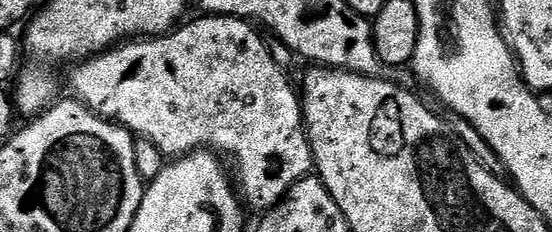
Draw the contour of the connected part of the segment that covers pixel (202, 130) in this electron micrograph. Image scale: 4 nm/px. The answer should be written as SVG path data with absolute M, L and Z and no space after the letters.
M200 16L197 22L192 22L189 26L183 26L173 29L163 36L153 37L151 40L132 40L127 44L117 45L115 48L105 50L103 54L97 54L81 61L73 69L77 70L72 74L73 91L71 90L71 93L79 101L83 102L89 110L93 110L100 117L115 122L118 126L125 126L127 130L132 131L136 138L145 138L153 142L165 156L183 156L205 149L209 152L215 152L225 159L233 158L237 162L236 174L234 170L234 186L242 199L243 205L249 211L260 210L259 212L267 212L273 206L279 206L288 197L290 188L295 182L301 182L304 178L309 177L314 170L312 149L308 143L308 131L304 128L301 95L298 93L297 87L295 90L288 83L283 68L276 63L275 56L268 51L267 44L260 39L259 32L255 30L257 27L251 21L223 16Z

